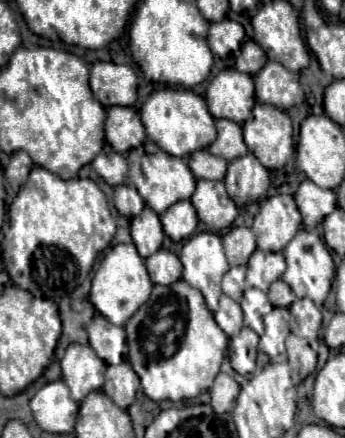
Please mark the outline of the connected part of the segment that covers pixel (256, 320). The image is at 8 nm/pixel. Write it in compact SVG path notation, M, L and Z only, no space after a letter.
M248 287L242 295L242 311L244 311L244 325L254 329L258 335L264 333L264 315L272 311L272 305L264 291Z

